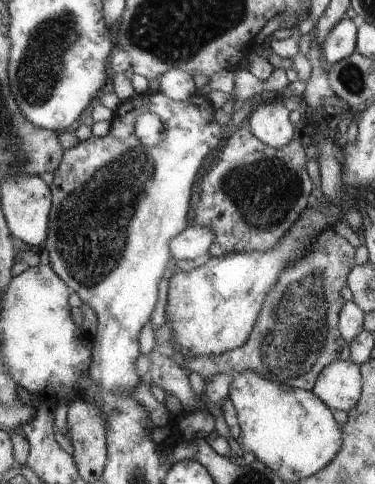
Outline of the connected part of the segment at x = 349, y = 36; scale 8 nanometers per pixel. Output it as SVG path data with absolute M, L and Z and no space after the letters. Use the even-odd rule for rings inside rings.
M349 17L342 18L326 36L322 44L322 54L328 64L334 64L339 60L348 58L356 53L358 22Z

